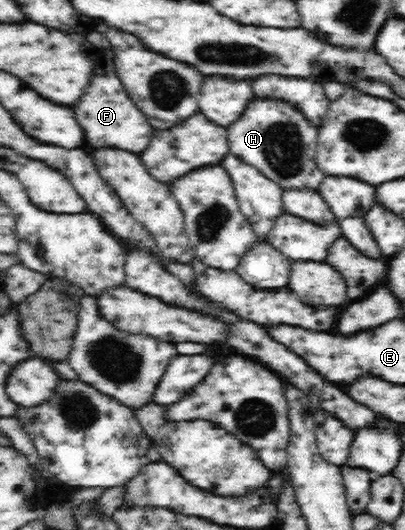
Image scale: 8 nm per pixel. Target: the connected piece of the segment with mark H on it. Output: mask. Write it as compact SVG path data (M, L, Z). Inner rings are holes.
M255 98L247 104L245 111L235 124L226 128L231 148L229 153L257 168L284 190L315 190L325 178L315 164L317 128L313 128L299 110L289 108L289 104L281 104L281 100Z

